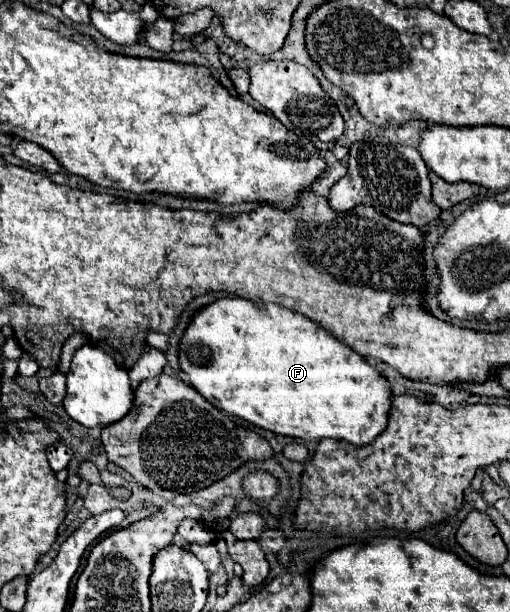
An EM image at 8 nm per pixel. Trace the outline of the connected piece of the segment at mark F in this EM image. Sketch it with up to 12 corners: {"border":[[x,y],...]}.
{"border":[[214,300],[180,370],[274,434],[366,444],[392,394],[324,328]]}

